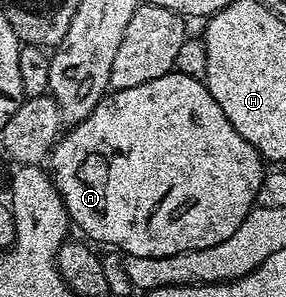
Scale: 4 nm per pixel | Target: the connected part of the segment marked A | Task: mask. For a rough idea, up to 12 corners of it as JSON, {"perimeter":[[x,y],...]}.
{"perimeter":[[204,83],[110,91],[53,145],[64,215],[219,246],[267,171]]}

